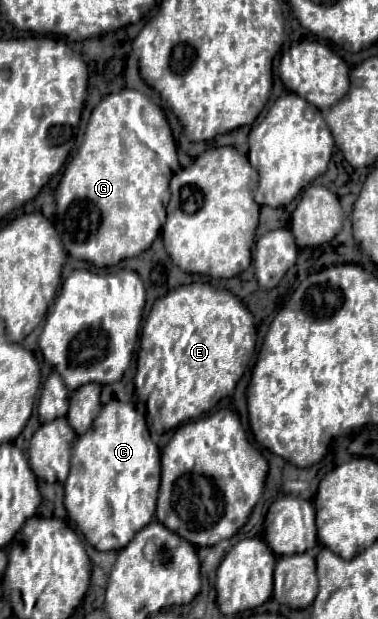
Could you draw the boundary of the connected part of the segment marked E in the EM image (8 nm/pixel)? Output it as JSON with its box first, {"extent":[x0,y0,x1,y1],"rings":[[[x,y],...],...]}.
{"extent":[134,282,254,435],"rings":[[[194,282],[158,298],[141,330],[134,378],[138,398],[146,399],[151,435],[160,435],[212,410],[234,390],[254,348],[254,316],[232,292]]]}

